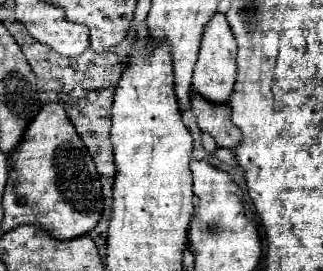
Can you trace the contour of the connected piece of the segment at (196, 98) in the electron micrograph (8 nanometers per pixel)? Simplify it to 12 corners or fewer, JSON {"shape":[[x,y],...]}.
{"shape":[[193,92],[191,110],[199,128],[217,146],[233,148],[241,132],[227,104],[205,102]]}

